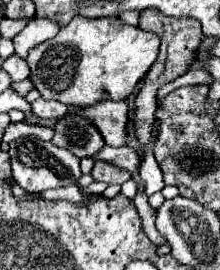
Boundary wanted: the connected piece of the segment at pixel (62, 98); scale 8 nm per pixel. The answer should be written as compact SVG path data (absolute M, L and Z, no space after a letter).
M74 18L54 38L36 46L26 62L42 98L82 108L100 100L126 100L156 60L158 46L156 34L128 26L120 18Z

